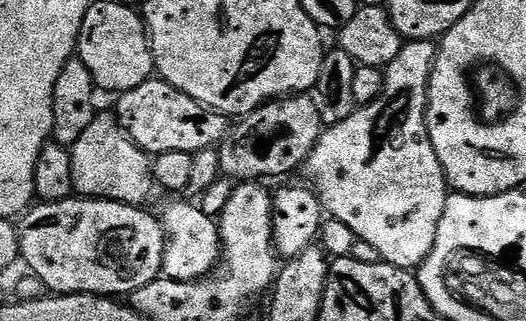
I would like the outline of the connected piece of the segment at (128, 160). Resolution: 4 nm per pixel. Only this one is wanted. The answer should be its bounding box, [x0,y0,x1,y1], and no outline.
[71,113,154,206]

